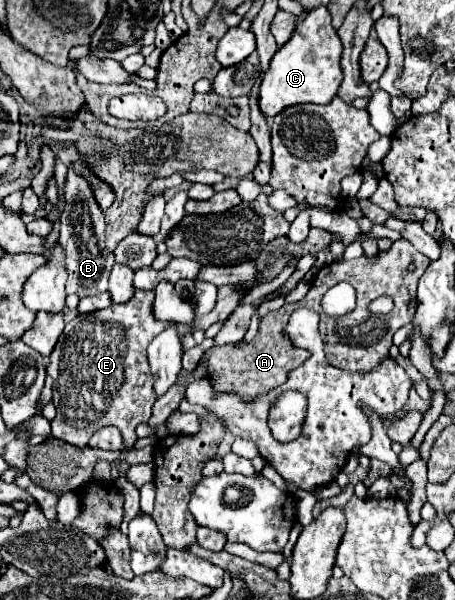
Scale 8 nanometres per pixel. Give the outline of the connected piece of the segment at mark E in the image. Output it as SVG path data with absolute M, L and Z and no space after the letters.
M135 291L131 301L123 305L111 305L103 311L77 315L69 321L51 353L51 363L47 367L47 375L53 377L53 405L57 407L57 417L51 421L51 435L75 447L85 447L91 433L105 425L119 427L127 449L131 449L137 441L135 427L139 423L147 423L151 417L151 407L155 403L155 393L149 379L147 367L147 345L153 341L157 333L169 327L169 321L157 321L153 317L153 291Z

